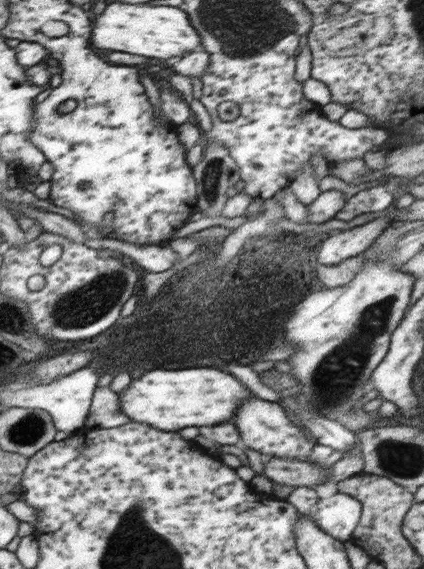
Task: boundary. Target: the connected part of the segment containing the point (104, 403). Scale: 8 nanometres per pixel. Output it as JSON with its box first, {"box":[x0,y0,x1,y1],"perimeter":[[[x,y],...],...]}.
{"box":[83,387,135,430],"perimeter":[[[110,387],[94,391],[91,408],[83,430],[108,429],[125,423],[135,422],[120,411],[120,398]]]}

